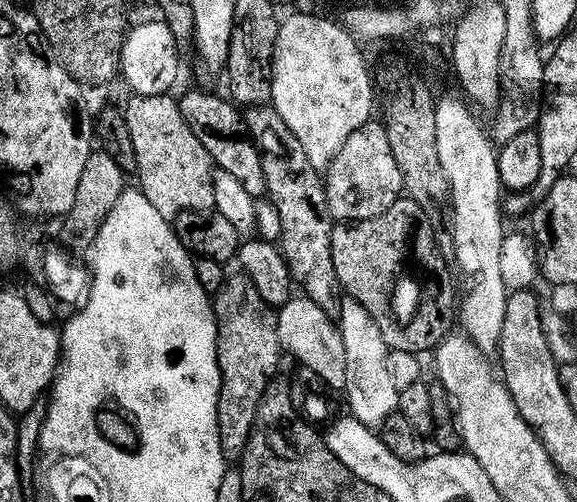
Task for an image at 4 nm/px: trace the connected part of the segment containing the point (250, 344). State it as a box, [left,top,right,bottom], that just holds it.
[213,272,284,460]

